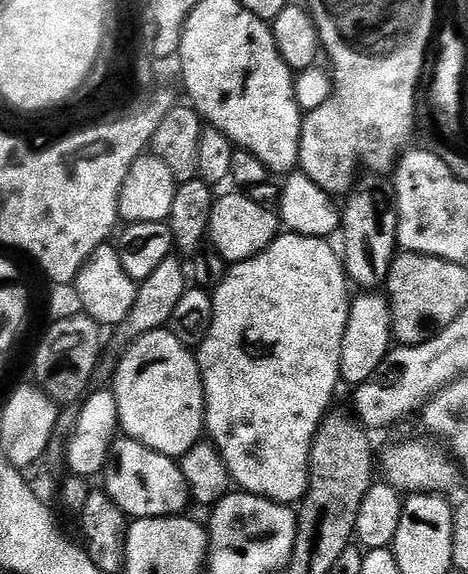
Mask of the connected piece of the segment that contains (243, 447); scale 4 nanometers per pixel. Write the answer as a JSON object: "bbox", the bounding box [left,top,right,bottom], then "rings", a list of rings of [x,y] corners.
{"bbox":[197,232,351,504],"rings":[[[283,232],[278,238],[275,238],[269,244],[269,248],[265,248],[257,256],[253,256],[244,262],[234,263],[223,275],[223,279],[219,281],[218,286],[214,287],[213,297],[211,300],[211,323],[207,329],[207,335],[203,337],[202,342],[197,347],[197,361],[199,364],[199,375],[203,378],[203,425],[205,427],[206,437],[209,439],[210,445],[214,447],[219,459],[222,460],[224,468],[226,468],[230,481],[235,482],[240,491],[255,494],[259,498],[268,498],[270,502],[278,502],[280,504],[298,504],[303,501],[303,493],[307,490],[307,465],[309,464],[309,452],[311,451],[311,442],[318,432],[320,424],[327,417],[332,409],[331,397],[335,394],[335,385],[340,385],[339,365],[341,364],[341,344],[345,340],[345,324],[349,320],[349,312],[351,311],[351,303],[349,301],[349,293],[347,294],[347,286],[349,287],[349,279],[343,269],[340,255],[330,246],[331,242],[326,238],[310,238],[305,235],[297,235],[295,233]]]}

